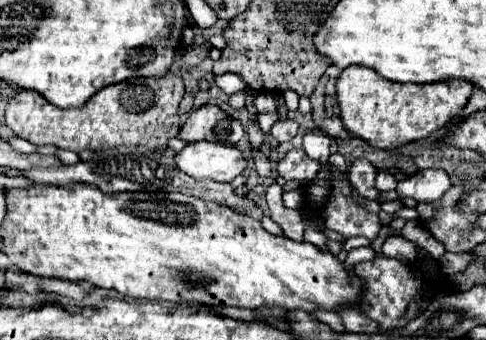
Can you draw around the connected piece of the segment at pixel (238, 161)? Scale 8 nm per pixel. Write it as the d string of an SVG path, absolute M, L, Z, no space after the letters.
M189 143L175 157L175 165L193 179L213 179L221 183L233 181L245 169L245 157L235 145Z

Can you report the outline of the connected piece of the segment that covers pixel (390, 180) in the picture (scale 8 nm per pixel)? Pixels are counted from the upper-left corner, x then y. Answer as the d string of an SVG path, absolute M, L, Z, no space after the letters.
M379 171L377 179L375 179L375 185L377 185L379 191L393 191L395 185L397 185L397 179L387 171Z

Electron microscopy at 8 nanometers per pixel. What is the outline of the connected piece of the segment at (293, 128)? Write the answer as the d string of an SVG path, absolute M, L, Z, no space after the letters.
M277 120L271 128L271 135L275 141L288 141L297 134L298 128L299 124L294 120Z

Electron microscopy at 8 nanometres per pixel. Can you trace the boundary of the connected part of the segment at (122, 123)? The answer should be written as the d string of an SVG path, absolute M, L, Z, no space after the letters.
M167 73L165 77L135 77L97 91L83 107L59 109L39 93L23 89L7 105L5 121L23 139L35 145L57 145L59 149L81 153L85 149L101 151L119 145L139 145L147 149L165 149L167 141L179 133L179 103L183 99L183 81Z

